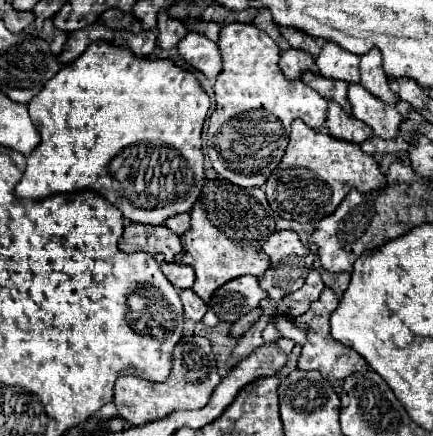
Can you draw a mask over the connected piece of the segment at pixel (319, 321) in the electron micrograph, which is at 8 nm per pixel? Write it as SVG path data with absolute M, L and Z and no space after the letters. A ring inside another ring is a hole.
M324 289L320 299L312 303L310 311L298 317L298 325L308 325L308 329L306 329L308 341L302 347L302 355L298 359L298 369L302 369L302 371L312 371L312 369L320 371L324 375L324 379L328 379L334 385L334 389L342 389L344 377L348 377L350 373L364 373L368 369L362 355L358 355L350 347L344 347L340 341L336 341L330 335L330 323L328 321L330 321L330 313L334 313L334 309L338 307L338 301L340 299L332 289Z

